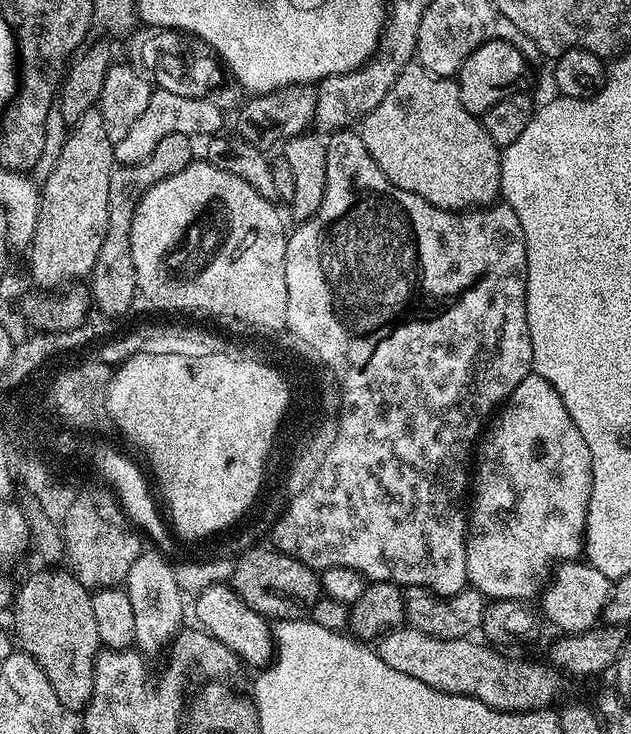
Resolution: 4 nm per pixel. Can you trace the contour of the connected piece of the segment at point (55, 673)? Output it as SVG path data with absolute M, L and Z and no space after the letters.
M52 566L44 569L45 572L34 573L21 588L15 589L14 599L10 605L12 624L16 627L14 636L22 651L34 658L34 662L38 662L38 666L42 668L42 674L50 678L50 686L54 686L54 694L58 694L58 702L64 707L65 713L80 714L92 697L96 655L102 650L98 626L94 619L92 592L86 586L82 586L82 582L78 582L78 578L73 576L71 571L55 572L56 568Z

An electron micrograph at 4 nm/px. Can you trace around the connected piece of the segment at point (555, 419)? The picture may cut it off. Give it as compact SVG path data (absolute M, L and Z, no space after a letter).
M530 374L514 386L506 403L499 409L500 421L492 428L488 437L483 437L478 451L474 456L474 483L470 488L470 511L467 513L468 537L466 538L466 574L468 583L477 588L482 595L492 600L526 600L531 601L541 595L550 573L553 571L554 562L575 561L584 551L584 527L586 526L586 514L590 502L590 490L592 489L592 459L590 450L586 446L586 438L574 426L574 418L562 406L562 398L558 398L558 390L546 382L546 378Z

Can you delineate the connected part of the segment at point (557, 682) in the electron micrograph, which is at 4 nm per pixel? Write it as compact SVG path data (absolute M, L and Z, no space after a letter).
M401 626L390 631L377 641L376 651L380 660L388 666L409 674L420 682L424 682L432 689L442 690L444 693L456 693L459 696L473 697L484 705L501 712L529 712L541 711L552 706L552 702L559 696L562 690L563 675L547 663L540 664L530 660L518 658L506 658L498 653L497 649L485 643L474 642L475 639L464 637L462 639L440 639L426 634L411 626Z

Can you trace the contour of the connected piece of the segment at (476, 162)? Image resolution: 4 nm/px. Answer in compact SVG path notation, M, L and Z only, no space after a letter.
M413 62L398 74L390 94L370 110L365 120L361 120L358 131L370 158L402 190L419 194L423 200L436 208L445 208L448 212L462 212L487 208L497 203L500 191L500 154L501 149L486 134L483 123L472 116L458 94L455 79L447 76L436 76L418 62Z

